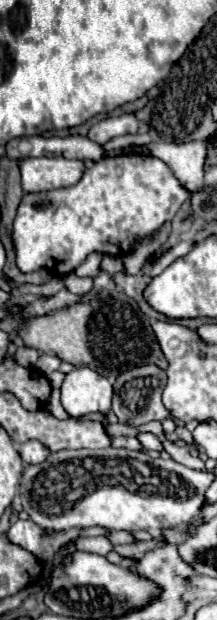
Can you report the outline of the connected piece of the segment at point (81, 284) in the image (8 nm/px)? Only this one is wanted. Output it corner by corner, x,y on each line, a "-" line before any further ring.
70,272
70,274
64,276
64,286
66,286
72,294
78,294
78,296
90,292
92,282
94,282
94,280
92,280
90,276
76,276
74,272

